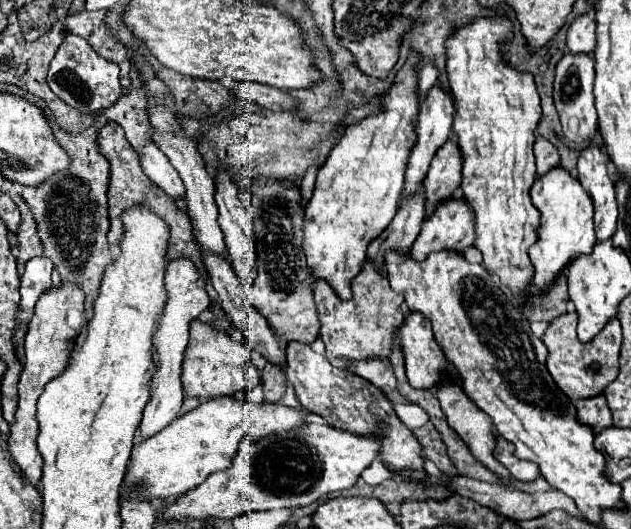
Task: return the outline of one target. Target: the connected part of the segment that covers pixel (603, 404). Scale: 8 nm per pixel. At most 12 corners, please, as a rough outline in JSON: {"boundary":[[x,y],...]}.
{"boundary":[[603,395],[575,403],[579,421],[595,435],[613,425]]}

